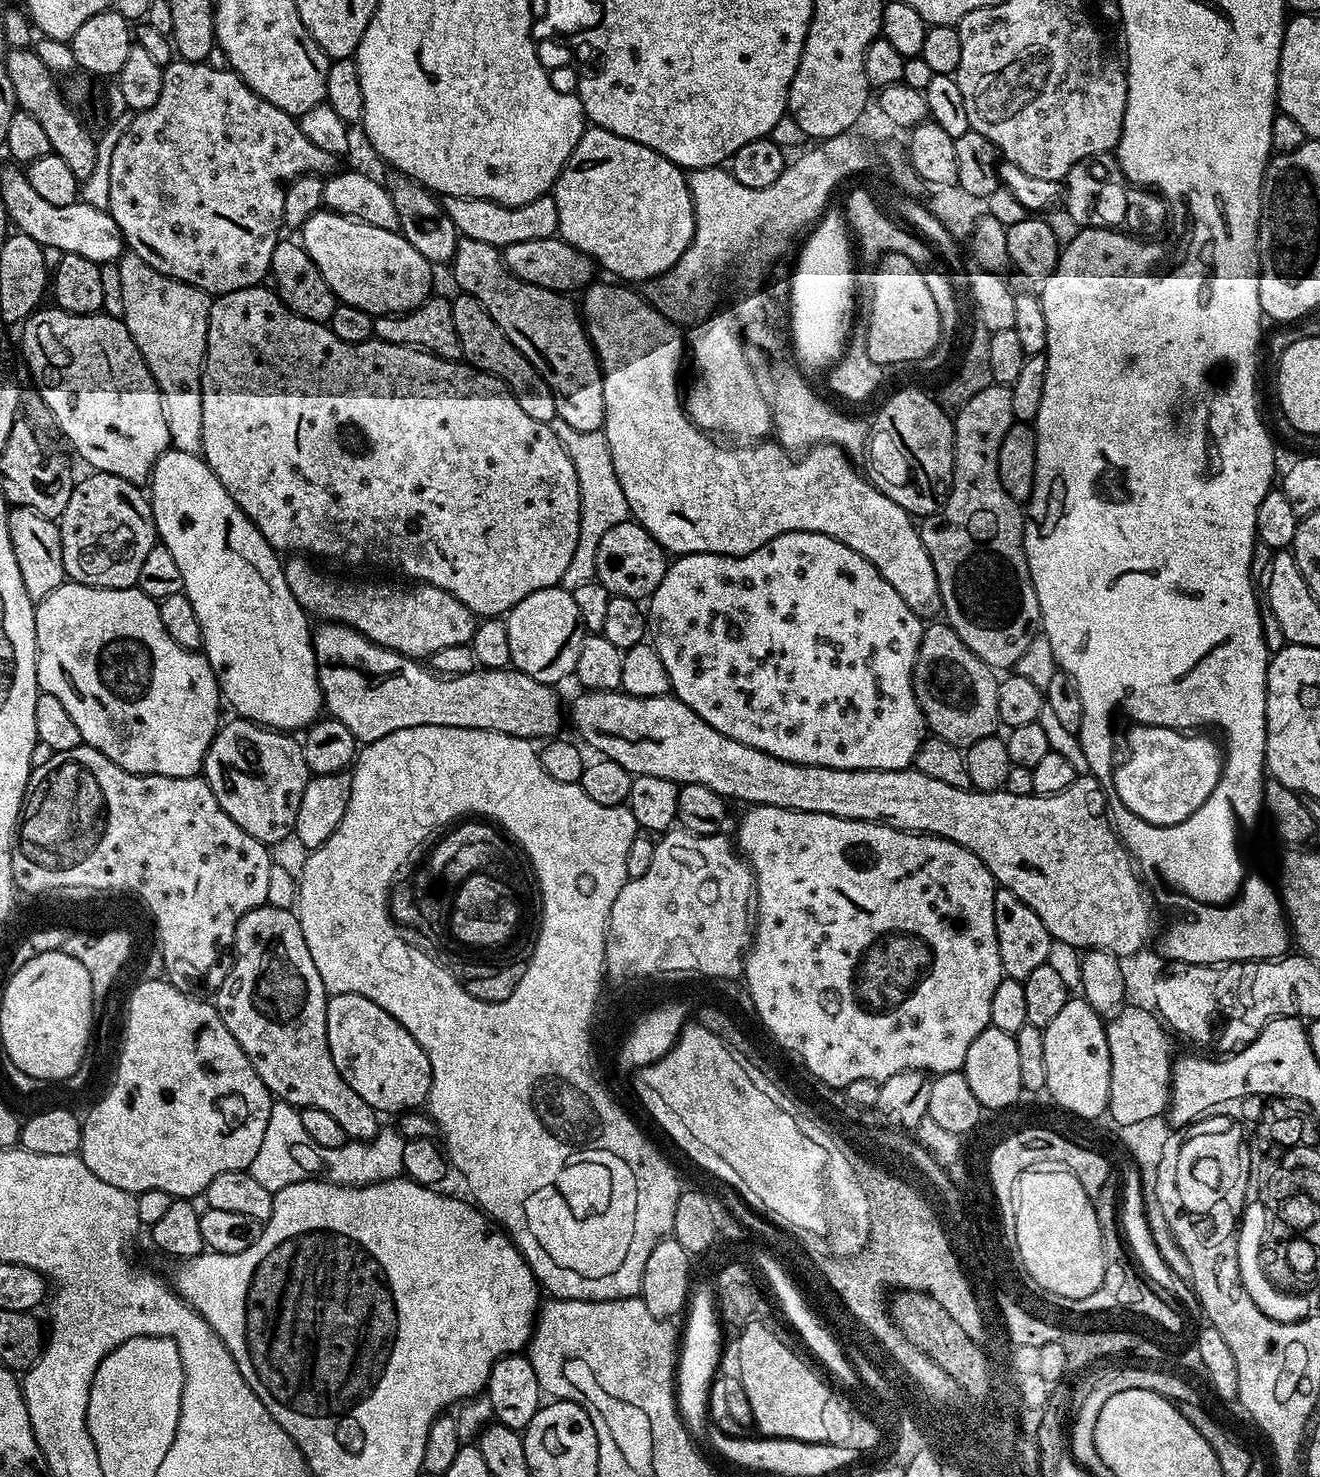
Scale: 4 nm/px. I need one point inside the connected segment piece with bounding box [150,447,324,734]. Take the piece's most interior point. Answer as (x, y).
(256, 637)

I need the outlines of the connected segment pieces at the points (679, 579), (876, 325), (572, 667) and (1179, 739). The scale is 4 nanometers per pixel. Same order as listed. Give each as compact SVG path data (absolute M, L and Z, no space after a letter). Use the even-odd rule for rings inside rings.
M787 532L778 538L774 538L766 546L762 546L745 556L719 556L713 552L680 554L669 563L662 582L651 594L650 603L652 605L647 605L646 608L647 615L650 617L650 636L654 641L657 654L662 658L662 666L666 666L666 674L670 674L671 691L682 703L690 706L690 710L697 712L707 724L714 726L714 730L726 734L726 738L734 738L734 742L742 742L754 750L762 750L774 758L782 758L786 762L794 762L795 764L813 764L814 766L826 766L827 768L869 768L870 770L902 770L903 768L913 767L918 754L918 746L926 739L924 715L918 706L918 698L912 689L912 667L916 661L918 646L925 625L922 623L921 617L916 616L914 610L910 610L910 606L906 606L906 602L902 602L902 594L898 594L898 590L894 590L894 586L890 586L890 582L886 582L886 578L882 578L879 570L866 558L862 558L862 554L850 550L850 546L846 546L826 534Z
M889 253L875 268L873 300L868 307L866 350L870 358L885 366L918 362L938 346L938 306L926 287L924 272L900 253Z
M562 587L543 588L515 604L507 613L511 667L543 684L559 685L559 680L576 671L578 646L586 634L571 592Z
M1133 723L1124 734L1126 758L1113 769L1114 780L1136 780L1128 788L1134 806L1152 825L1177 825L1213 793L1223 768L1223 749L1214 739L1157 724Z

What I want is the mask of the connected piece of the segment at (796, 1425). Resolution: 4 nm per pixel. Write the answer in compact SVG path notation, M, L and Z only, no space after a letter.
M745 1324L740 1341L735 1341L734 1347L738 1352L738 1366L740 1367L738 1382L744 1387L743 1399L747 1400L752 1412L752 1424L760 1427L765 1437L780 1437L782 1439L798 1439L816 1441L820 1437L820 1408L824 1408L824 1388L816 1384L816 1376L800 1364L800 1360L792 1360L772 1336L768 1336L764 1324Z

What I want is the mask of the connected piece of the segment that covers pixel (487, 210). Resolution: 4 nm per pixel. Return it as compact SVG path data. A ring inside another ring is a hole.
M555 195L539 196L534 202L510 208L496 204L493 200L479 200L473 196L446 196L442 200L450 222L454 222L457 233L477 242L493 244L506 249L514 242L530 242L538 238L553 238L558 232L558 206Z

